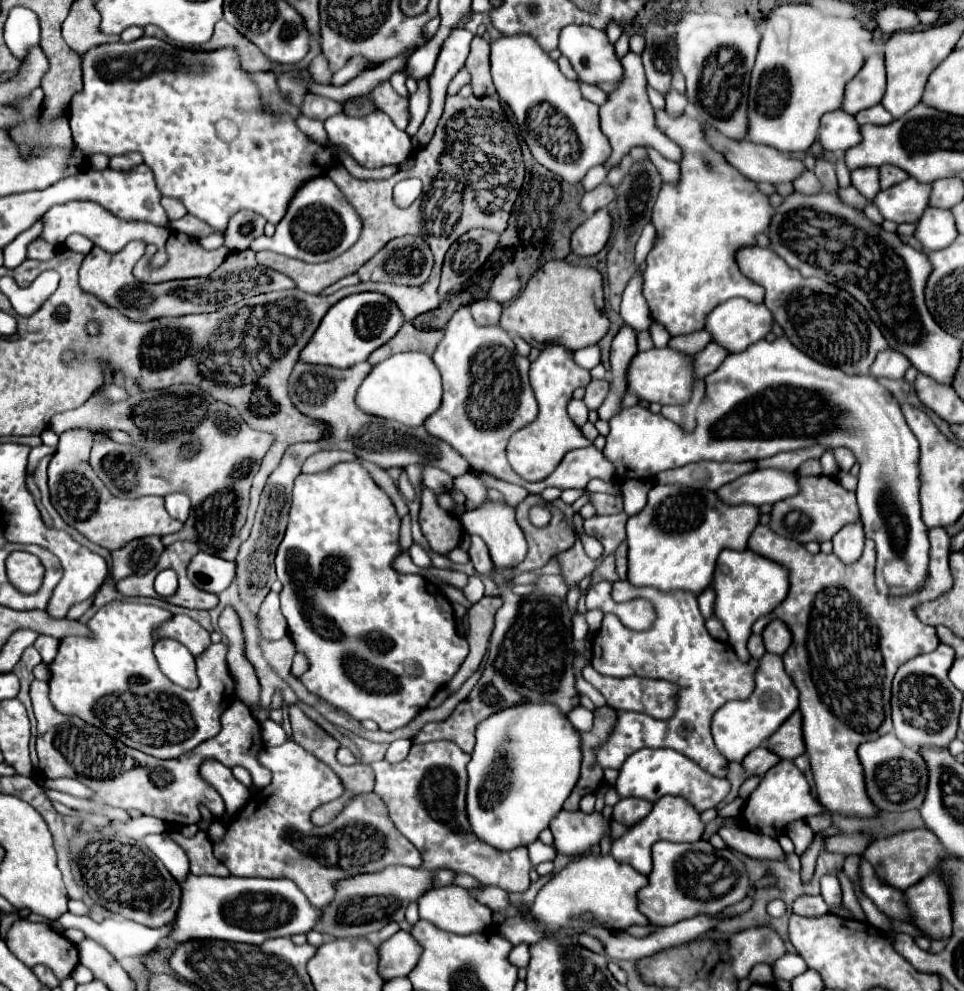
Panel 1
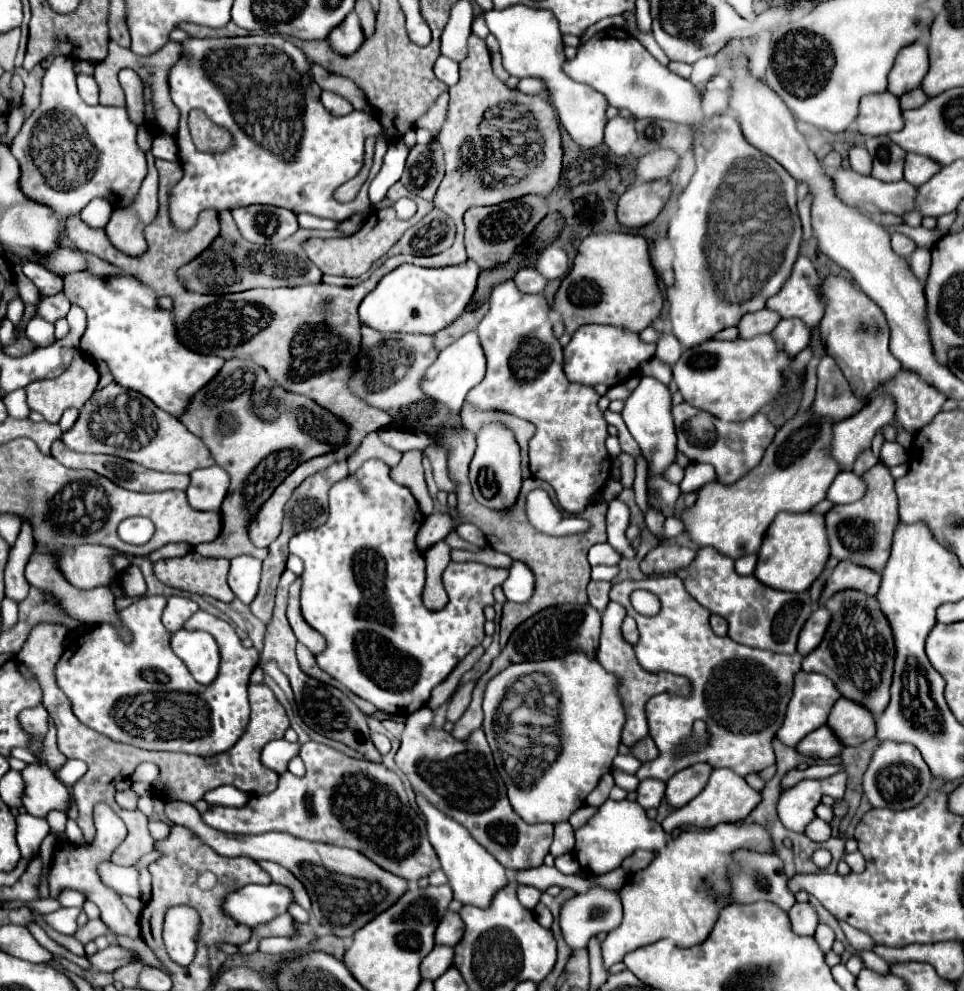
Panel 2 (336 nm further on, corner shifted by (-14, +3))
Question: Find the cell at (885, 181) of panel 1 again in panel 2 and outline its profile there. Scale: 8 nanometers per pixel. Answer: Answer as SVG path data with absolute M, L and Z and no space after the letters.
M908 154L906 166L904 166L904 180L908 180L912 186L922 186L940 168L942 166L932 158L926 158L926 156L920 156L920 154Z

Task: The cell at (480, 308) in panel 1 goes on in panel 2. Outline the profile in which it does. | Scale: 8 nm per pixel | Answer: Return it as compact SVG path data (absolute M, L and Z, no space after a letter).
M530 266L530 268L522 268L514 276L514 282L516 282L516 286L522 292L526 292L526 294L538 294L538 292L544 290L544 286L546 286L548 280L542 274L538 274L538 270L534 266Z

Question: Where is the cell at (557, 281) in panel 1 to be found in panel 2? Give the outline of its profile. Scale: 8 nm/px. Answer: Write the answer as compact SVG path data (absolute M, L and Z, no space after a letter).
M604 232L584 238L574 266L554 298L554 308L562 314L568 334L584 324L610 324L642 332L660 316L662 304L658 274L650 262L650 242L632 232Z

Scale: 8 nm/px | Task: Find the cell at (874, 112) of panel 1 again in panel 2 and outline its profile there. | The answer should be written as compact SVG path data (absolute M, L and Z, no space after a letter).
M916 88L916 90L910 90L908 94L900 96L900 106L902 106L902 110L910 110L910 108L922 106L926 100L928 100L928 96L924 94L924 90Z

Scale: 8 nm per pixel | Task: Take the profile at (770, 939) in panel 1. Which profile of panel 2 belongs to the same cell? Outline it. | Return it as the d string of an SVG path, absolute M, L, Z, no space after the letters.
M810 902L794 904L788 910L788 916L790 916L790 922L792 922L792 930L796 934L802 934L802 936L814 934L816 926L818 926L818 914L816 914L816 908Z

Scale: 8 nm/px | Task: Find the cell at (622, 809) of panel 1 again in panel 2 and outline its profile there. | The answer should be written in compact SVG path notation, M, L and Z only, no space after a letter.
M698 762L696 766L680 770L666 784L666 800L676 808L688 804L692 798L696 798L704 790L712 770L714 768L708 766L706 762L704 764Z

